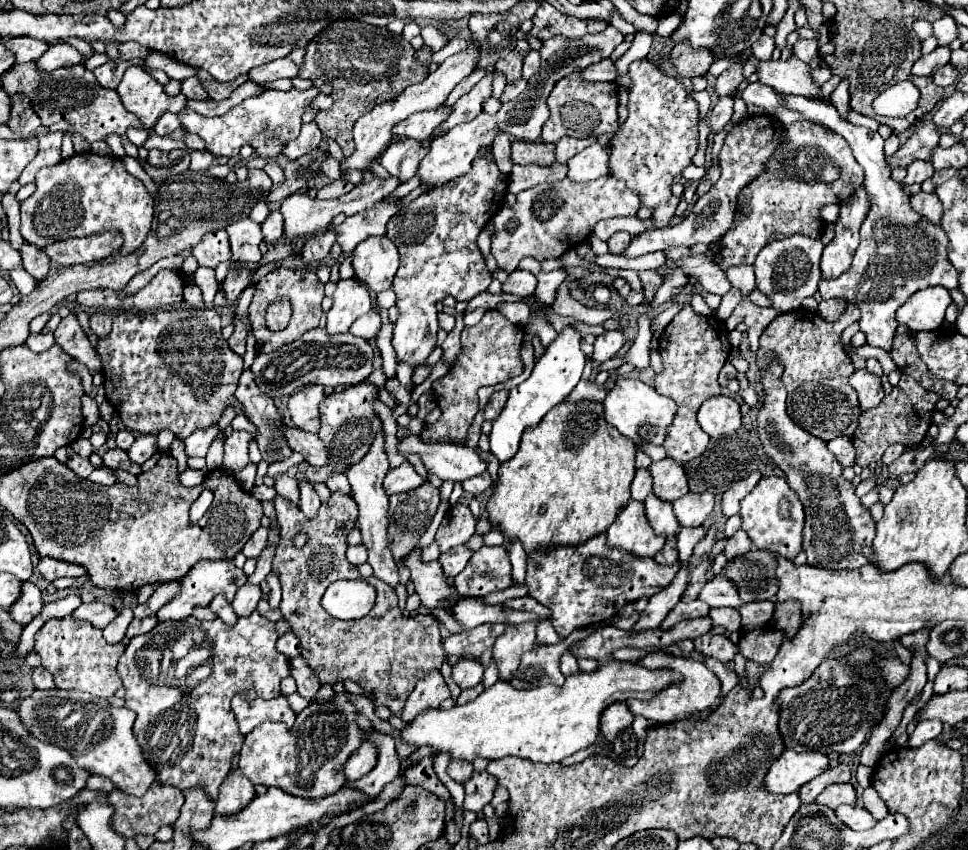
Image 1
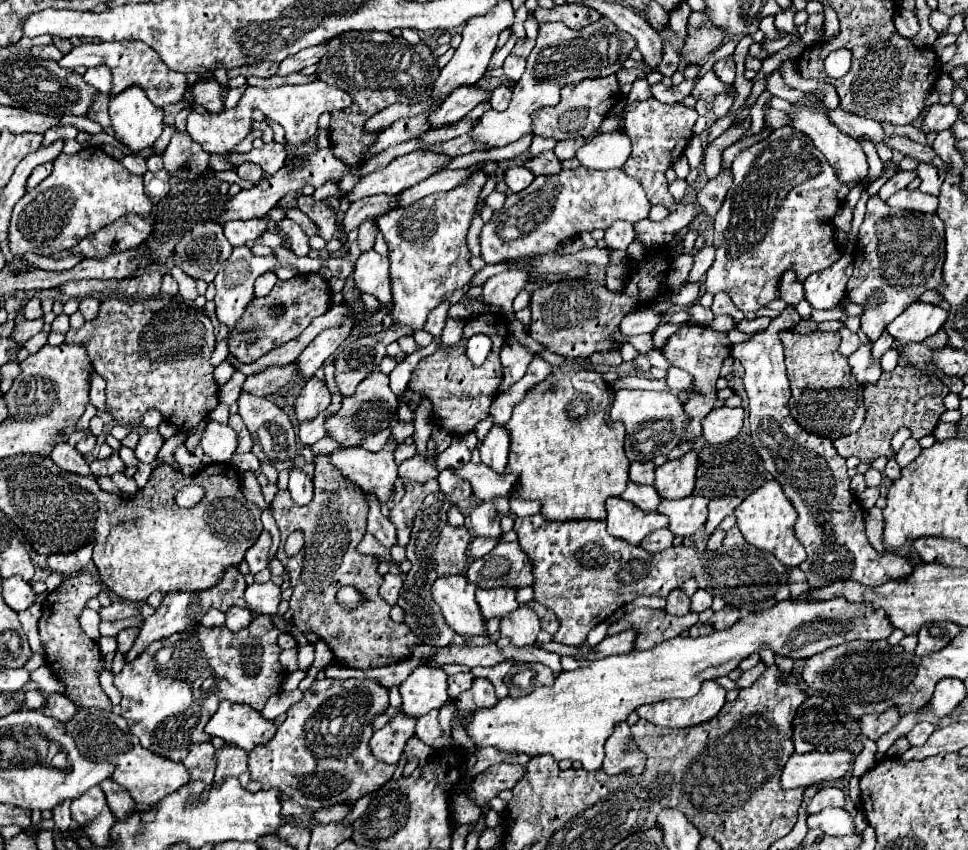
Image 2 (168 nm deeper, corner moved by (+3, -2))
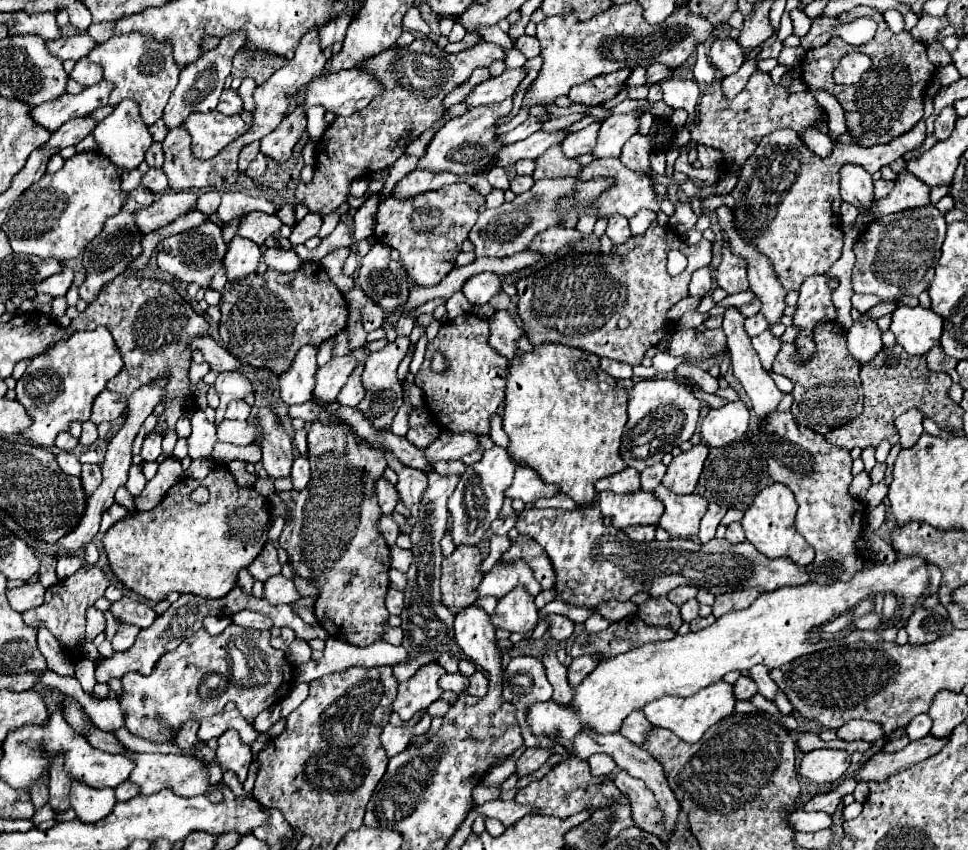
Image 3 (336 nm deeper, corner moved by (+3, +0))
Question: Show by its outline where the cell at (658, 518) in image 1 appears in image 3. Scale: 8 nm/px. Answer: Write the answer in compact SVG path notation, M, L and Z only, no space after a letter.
M631 467L619 471L619 473L613 473L609 477L603 477L601 481L595 483L595 491L605 491L605 489L611 489L613 493L633 493L633 491L639 491L639 473Z

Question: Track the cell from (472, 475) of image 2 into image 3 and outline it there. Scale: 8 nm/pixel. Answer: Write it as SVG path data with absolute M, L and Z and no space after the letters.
M517 467L513 483L507 489L507 497L511 499L521 499L523 503L533 503L541 497L555 497L557 493L561 493L559 485L551 485L545 483L535 469L531 467Z

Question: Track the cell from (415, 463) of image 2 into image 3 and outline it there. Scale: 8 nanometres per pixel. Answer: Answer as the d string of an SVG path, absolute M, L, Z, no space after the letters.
M441 433L441 437L437 437L427 449L425 455L429 459L429 463L439 461L439 459L459 459L465 453L471 453L475 449L479 449L479 435L477 433Z

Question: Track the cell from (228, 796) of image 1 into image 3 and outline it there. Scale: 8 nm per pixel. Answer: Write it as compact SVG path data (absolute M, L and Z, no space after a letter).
M229 729L219 737L217 759L219 759L219 765L223 771L231 769L243 783L253 755L251 755L251 747L241 741L239 733L235 733L235 729Z

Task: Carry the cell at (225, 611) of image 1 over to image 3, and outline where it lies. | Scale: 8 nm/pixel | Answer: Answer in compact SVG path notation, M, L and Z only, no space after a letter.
M255 611L237 613L233 617L233 623L241 625L241 627L251 627L251 629L271 629L273 627L273 621L267 615L261 615L261 613L255 613Z

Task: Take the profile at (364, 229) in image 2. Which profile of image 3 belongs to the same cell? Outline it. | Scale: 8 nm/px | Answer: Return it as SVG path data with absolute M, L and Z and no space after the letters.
M402 155L391 167L390 174L386 180L381 193L381 199L379 202L383 201L385 197L391 194L395 185L407 174L415 170L418 158L413 157L404 157Z

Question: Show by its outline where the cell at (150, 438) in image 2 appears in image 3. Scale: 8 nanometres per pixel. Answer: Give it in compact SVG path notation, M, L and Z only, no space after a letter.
M151 433L151 435L145 437L143 449L141 449L143 461L157 461L159 459L159 455L163 453L161 451L161 441L163 441L163 437L159 433Z

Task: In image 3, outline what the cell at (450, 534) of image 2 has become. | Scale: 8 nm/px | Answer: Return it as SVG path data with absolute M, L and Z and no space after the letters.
M479 547L455 549L441 567L441 601L449 609L471 607L479 595L477 587L483 579L481 575L483 555Z

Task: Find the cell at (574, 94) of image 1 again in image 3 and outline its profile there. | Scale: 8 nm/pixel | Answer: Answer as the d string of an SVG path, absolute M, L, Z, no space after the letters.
M621 69L603 77L595 77L591 81L585 81L583 85L575 85L575 89L571 89L569 93L569 99L573 103L583 103L589 107L601 105L605 99L611 99L621 91L629 75L631 75L631 69Z

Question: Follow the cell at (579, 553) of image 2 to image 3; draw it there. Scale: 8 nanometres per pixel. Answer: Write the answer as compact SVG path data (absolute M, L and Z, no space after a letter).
M591 505L587 509L577 511L563 511L563 509L525 509L519 513L517 531L521 535L533 537L549 555L553 569L557 573L557 599L579 605L579 607L597 607L603 601L617 599L617 601L629 601L635 593L649 593L651 597L667 595L671 589L679 585L691 585L697 589L707 589L713 595L721 595L733 589L751 589L759 587L761 591L773 591L785 585L805 585L809 581L809 571L805 567L795 565L787 557L769 559L763 553L759 553L751 543L743 541L737 545L727 543L725 539L713 539L707 545L701 545L697 551L691 551L691 539L669 539L669 541L649 541L649 543L637 543L631 541L621 529L605 527L603 515L597 505Z

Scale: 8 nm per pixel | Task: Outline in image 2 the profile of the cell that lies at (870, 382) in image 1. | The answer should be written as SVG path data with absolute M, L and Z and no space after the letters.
M861 345L851 357L849 357L851 373L857 379L859 385L877 383L881 377L881 365L871 357L871 345Z

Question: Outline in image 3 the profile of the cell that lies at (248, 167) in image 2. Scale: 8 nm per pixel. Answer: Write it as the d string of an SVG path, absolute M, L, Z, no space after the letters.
M255 141L255 143L251 143L251 145L247 145L243 151L240 152L238 159L238 169L239 171L247 170L249 163L255 159L255 155L259 153L259 141Z

